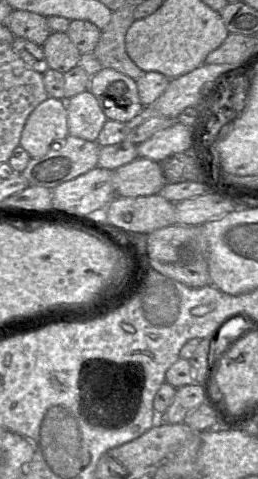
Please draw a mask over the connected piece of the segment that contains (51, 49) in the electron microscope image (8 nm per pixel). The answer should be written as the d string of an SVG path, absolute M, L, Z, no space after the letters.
M52 32L42 45L50 69L66 73L78 65L81 53L67 32Z

